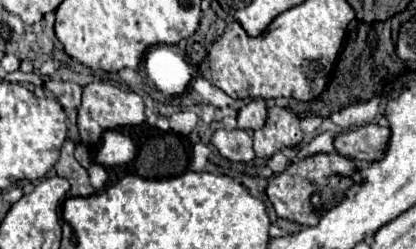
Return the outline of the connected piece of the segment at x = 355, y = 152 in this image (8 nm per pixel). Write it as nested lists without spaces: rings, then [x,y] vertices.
[[[370,123],[370,125],[362,125],[358,129],[350,129],[346,133],[336,135],[334,149],[336,149],[336,153],[352,159],[354,163],[356,161],[358,163],[362,163],[362,161],[372,163],[382,157],[388,137],[390,137],[388,127],[380,127],[376,123]]]

